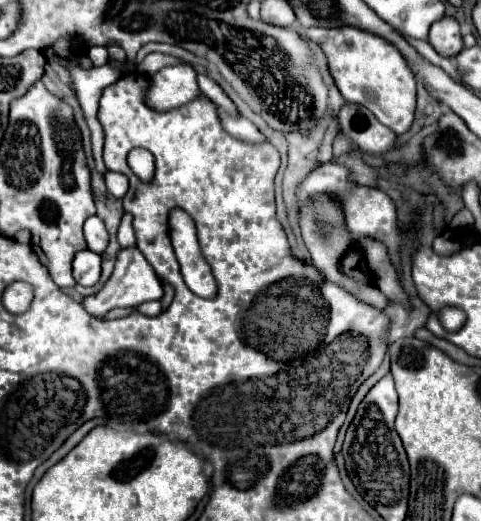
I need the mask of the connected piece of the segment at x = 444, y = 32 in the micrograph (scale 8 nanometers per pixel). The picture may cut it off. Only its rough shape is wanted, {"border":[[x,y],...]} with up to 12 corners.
{"border":[[443,16],[431,26],[429,42],[441,56],[463,48],[459,22]]}

